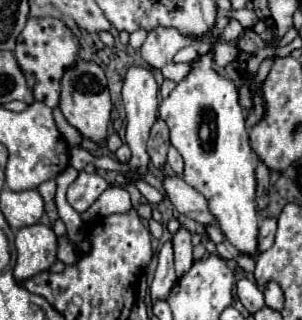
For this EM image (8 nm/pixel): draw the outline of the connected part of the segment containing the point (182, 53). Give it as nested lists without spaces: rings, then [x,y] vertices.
[[[189,45],[189,47],[179,49],[173,61],[175,61],[175,63],[189,63],[189,61],[193,61],[195,57],[197,57],[197,49],[195,49],[193,45]]]

